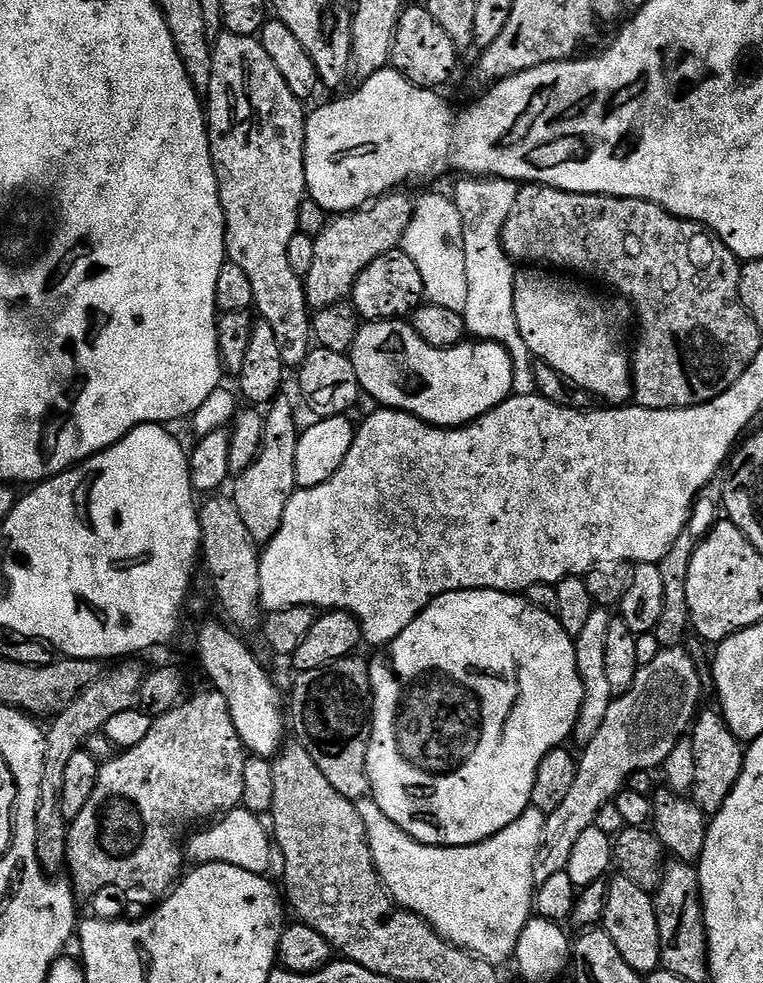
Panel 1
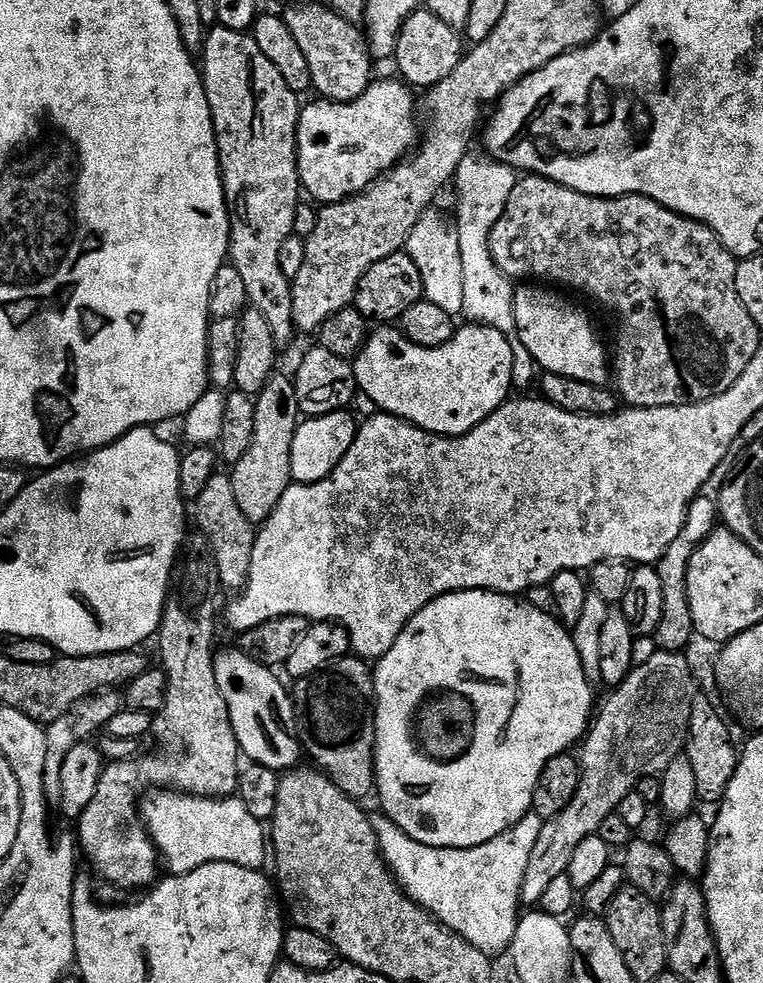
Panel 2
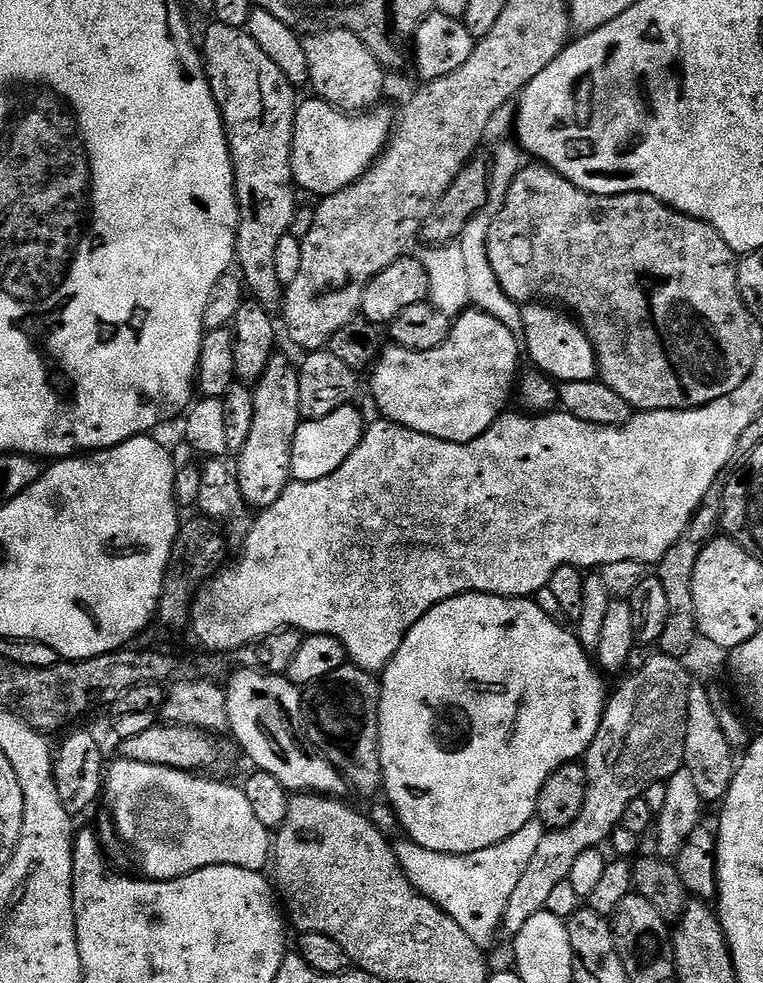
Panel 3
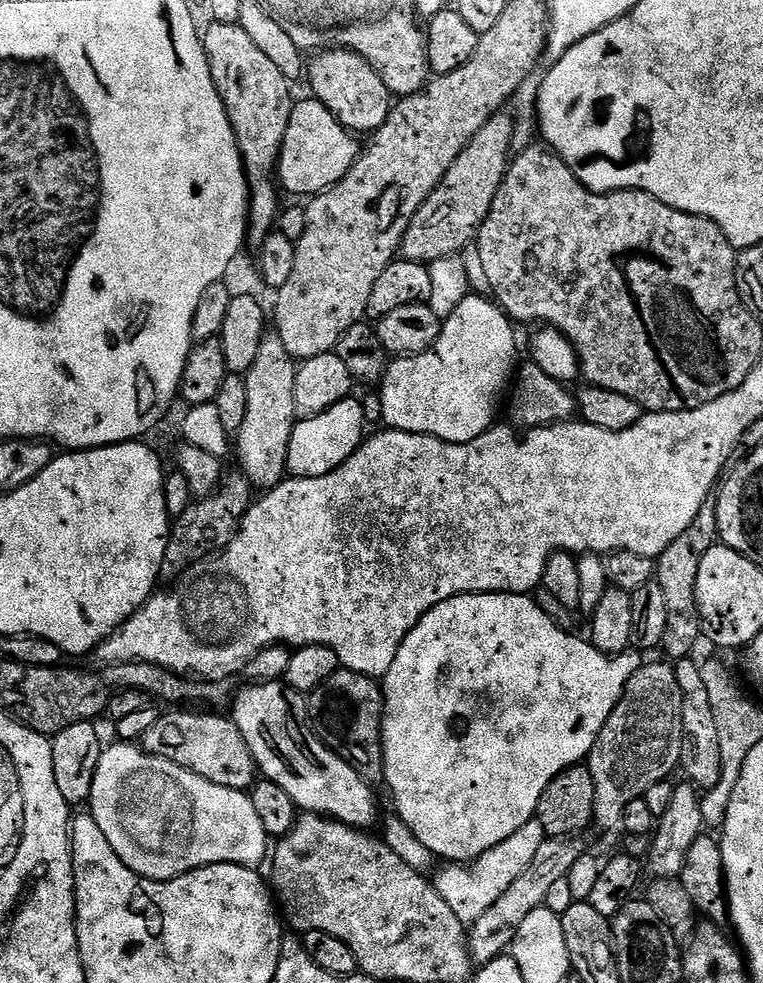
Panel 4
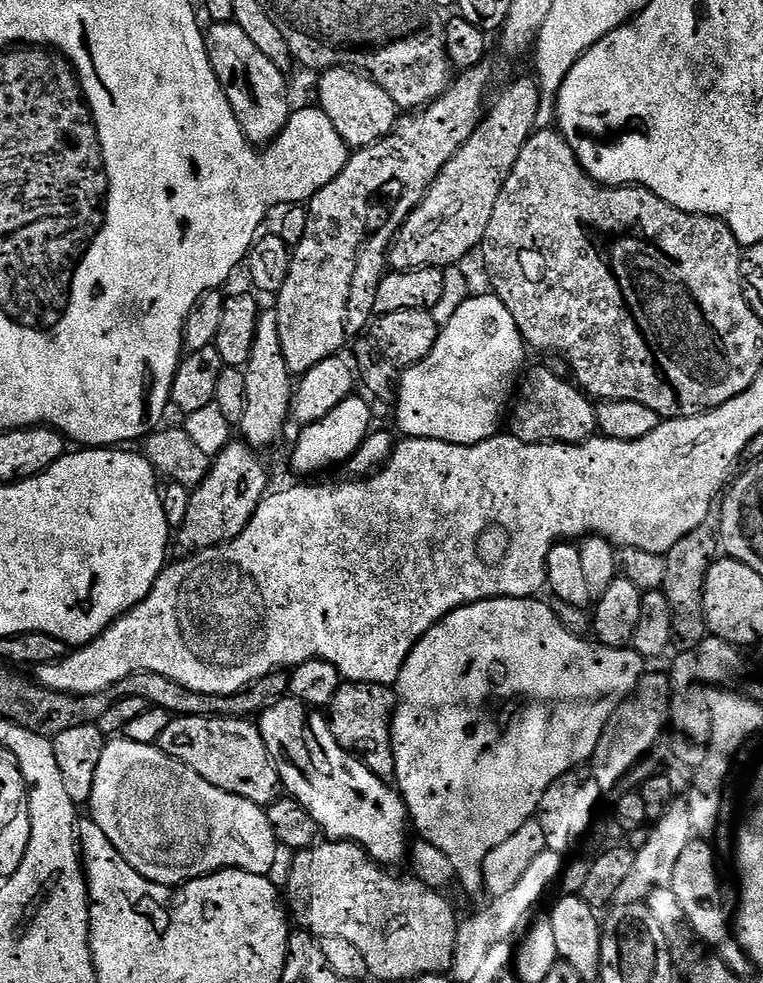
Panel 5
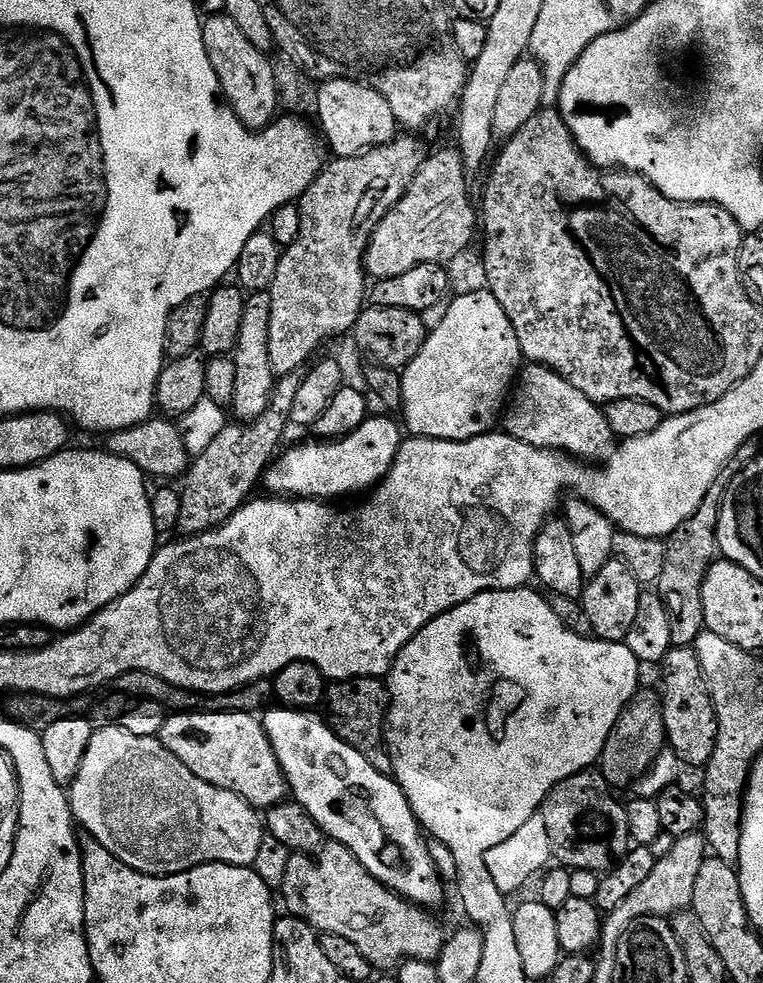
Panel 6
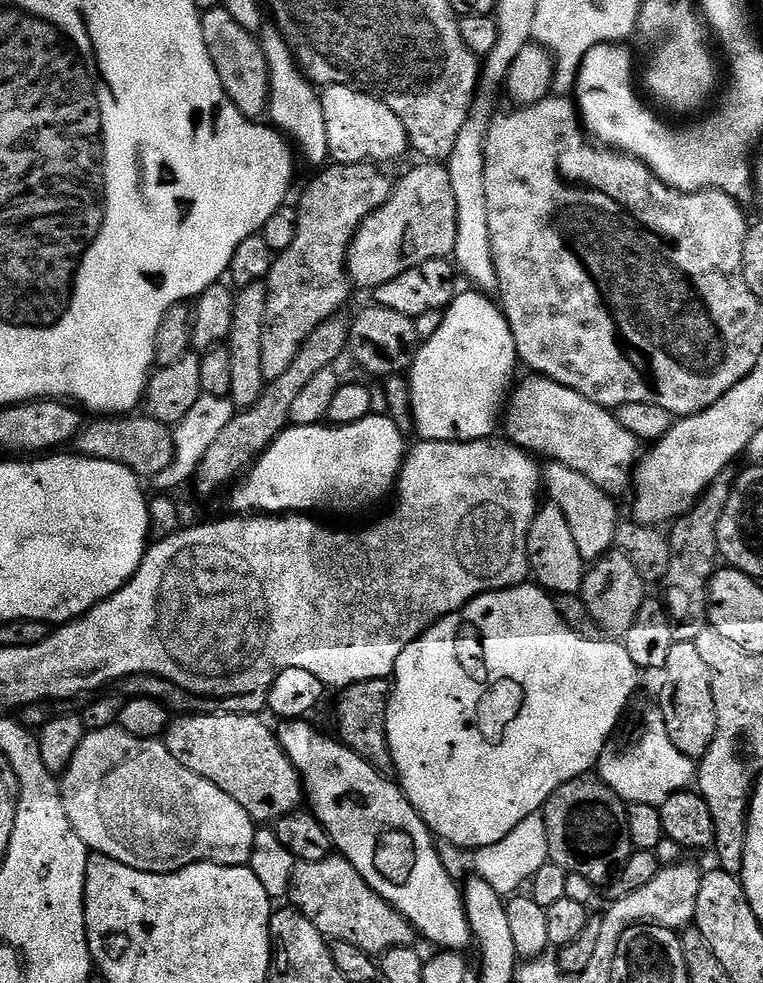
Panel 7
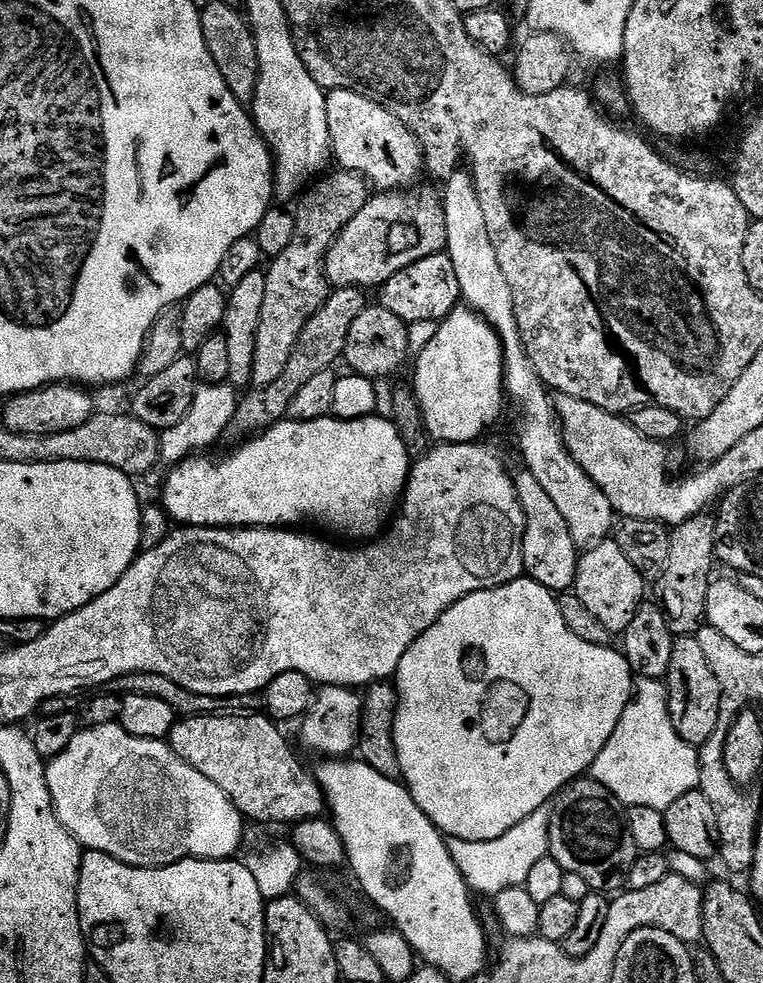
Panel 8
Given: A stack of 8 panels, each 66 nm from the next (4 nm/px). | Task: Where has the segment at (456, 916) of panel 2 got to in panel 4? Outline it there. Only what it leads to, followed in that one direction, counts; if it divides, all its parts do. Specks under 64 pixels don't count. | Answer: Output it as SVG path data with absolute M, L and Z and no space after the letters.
M533 818L526 822L526 826L522 826L522 830L510 834L506 842L486 850L486 854L471 861L470 866L445 863L444 869L434 876L438 894L442 894L442 902L446 902L446 906L458 914L464 925L475 924L478 918L482 918L482 914L486 914L486 910L490 910L490 906L494 906L494 902L498 902L498 898L502 898L502 894L506 894L506 890L510 890L510 886L514 886L514 881L521 876L522 870L526 870L534 854L538 854L538 846L542 846L545 838L542 822Z

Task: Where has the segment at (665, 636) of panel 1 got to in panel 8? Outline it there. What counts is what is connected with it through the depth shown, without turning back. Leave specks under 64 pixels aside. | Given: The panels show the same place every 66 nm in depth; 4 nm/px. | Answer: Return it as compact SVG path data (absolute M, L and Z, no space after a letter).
M712 514L695 516L675 525L671 534L670 562L658 581L658 600L673 637L691 636L700 631L708 614L706 594L714 579L712 564L716 560L716 517Z

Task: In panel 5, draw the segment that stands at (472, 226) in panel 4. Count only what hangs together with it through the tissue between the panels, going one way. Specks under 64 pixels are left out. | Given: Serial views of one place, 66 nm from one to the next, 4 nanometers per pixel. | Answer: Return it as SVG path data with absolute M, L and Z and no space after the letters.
M531 75L508 84L500 92L500 97L492 104L492 109L483 113L482 119L473 128L466 143L441 166L440 173L432 179L424 196L408 216L403 217L386 253L386 260L393 269L438 268L444 270L456 266L467 252L481 247L486 234L486 226L492 217L494 202L498 200L500 188L504 184L509 169L516 164L516 159L528 143L529 136L537 127L536 114L542 110L540 88Z

